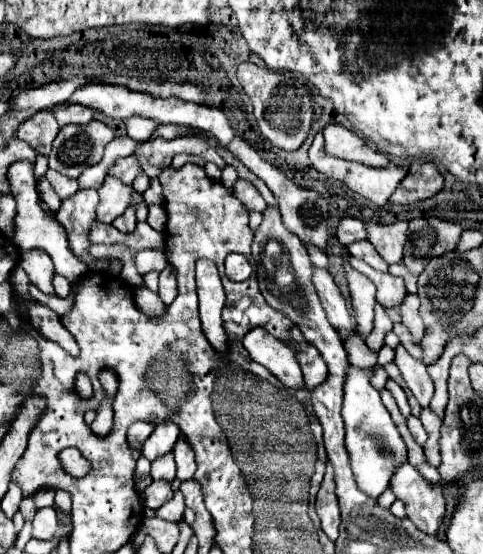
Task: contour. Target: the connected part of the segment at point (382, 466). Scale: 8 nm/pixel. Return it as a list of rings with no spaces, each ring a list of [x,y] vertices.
[[[382,347],[378,355],[378,363],[370,369],[358,369],[354,365],[348,365],[346,381],[344,381],[344,407],[342,407],[342,419],[346,425],[346,449],[350,455],[352,471],[356,475],[358,487],[372,495],[374,499],[388,487],[392,471],[400,459],[406,459],[406,447],[404,441],[396,429],[396,425],[390,419],[390,413],[380,401],[380,393],[370,385],[370,377],[376,373],[376,369],[382,369],[384,363],[390,363],[394,359],[394,349]]]

